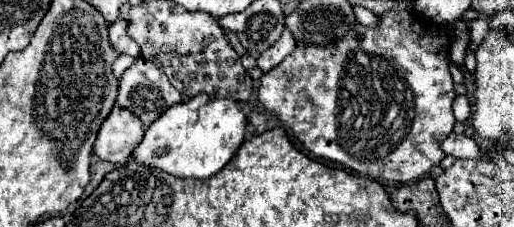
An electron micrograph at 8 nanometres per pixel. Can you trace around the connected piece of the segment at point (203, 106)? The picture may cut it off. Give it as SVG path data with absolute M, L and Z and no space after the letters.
M200 94L200 96L194 96L190 98L188 102L180 102L176 106L170 106L144 134L140 146L134 150L134 160L136 162L142 162L142 164L148 164L148 166L154 166L158 170L164 170L172 176L178 176L178 178L198 178L198 180L204 180L208 176L214 176L216 172L220 172L230 160L232 156L238 152L240 144L244 142L244 134L246 134L246 114L240 106L240 102L236 100L218 100L218 98L212 98L208 94Z

